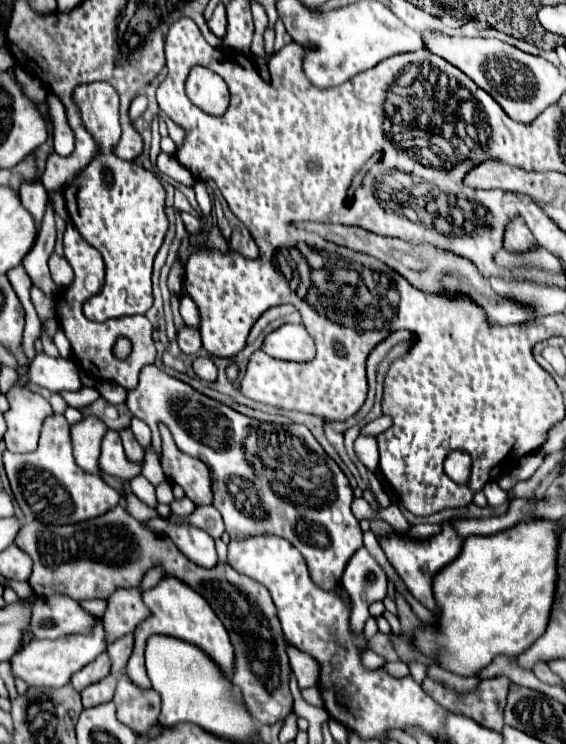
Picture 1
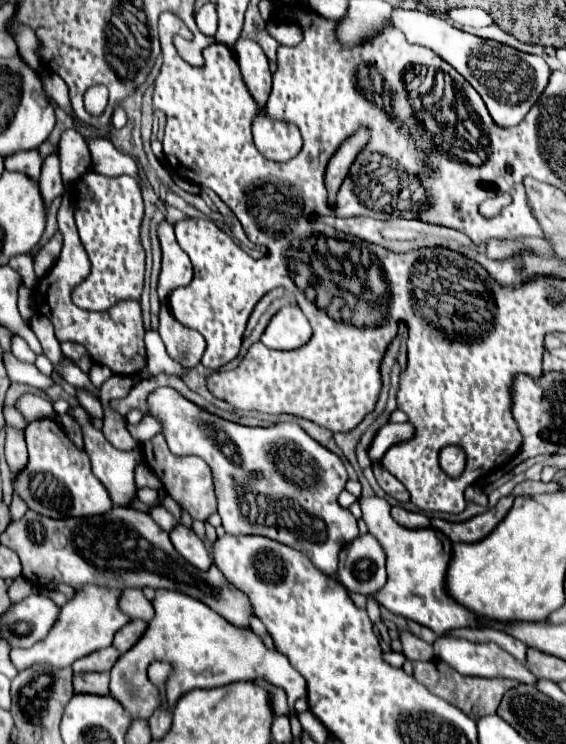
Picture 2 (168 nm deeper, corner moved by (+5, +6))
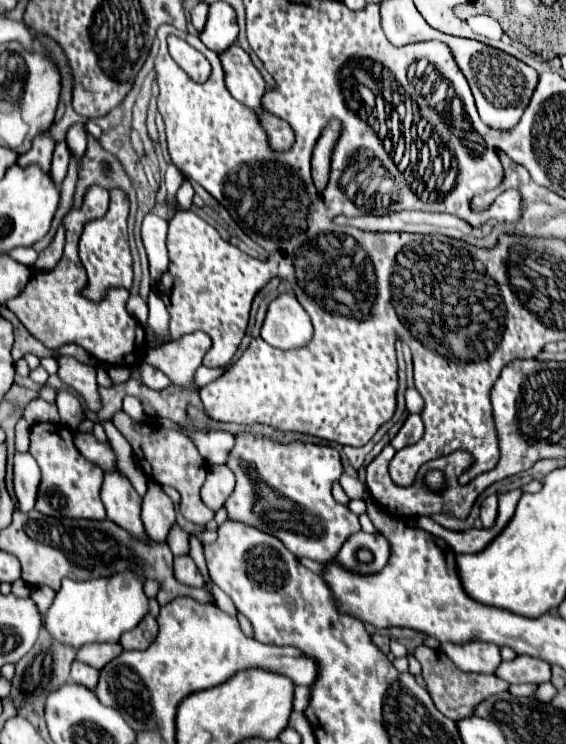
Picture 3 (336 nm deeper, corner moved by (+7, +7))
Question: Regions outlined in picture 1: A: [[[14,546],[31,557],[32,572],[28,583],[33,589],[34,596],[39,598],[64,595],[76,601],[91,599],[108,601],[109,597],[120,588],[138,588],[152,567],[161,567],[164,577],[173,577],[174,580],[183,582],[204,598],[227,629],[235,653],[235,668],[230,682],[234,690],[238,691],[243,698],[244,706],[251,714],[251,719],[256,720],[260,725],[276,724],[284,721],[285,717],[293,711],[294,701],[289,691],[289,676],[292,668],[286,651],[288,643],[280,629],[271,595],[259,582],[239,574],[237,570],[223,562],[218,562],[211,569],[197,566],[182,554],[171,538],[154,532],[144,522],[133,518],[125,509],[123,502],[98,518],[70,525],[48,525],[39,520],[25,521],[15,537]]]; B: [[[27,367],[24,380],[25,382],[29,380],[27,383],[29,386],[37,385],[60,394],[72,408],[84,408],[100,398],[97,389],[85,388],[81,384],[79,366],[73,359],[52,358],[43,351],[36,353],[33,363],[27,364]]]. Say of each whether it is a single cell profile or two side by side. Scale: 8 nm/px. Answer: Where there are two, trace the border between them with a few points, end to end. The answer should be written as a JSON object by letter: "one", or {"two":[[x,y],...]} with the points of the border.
{"A":"one","B":{"two":[[84,387],[77,390],[60,389],[57,392]]}}

